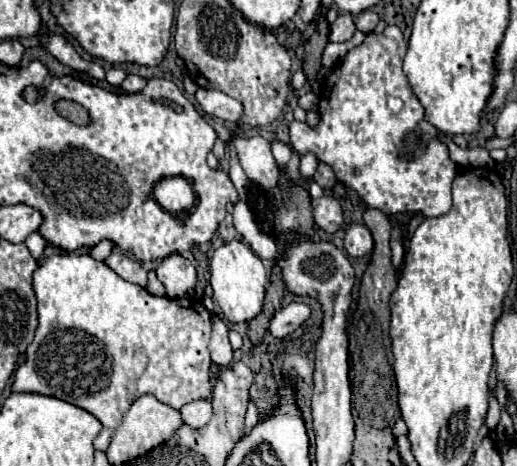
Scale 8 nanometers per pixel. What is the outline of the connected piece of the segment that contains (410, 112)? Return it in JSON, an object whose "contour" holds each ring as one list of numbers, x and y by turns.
{"contour":[[387,26,381,34,367,34,365,36,365,42,353,50,347,52,345,60,331,72,331,76,325,80,325,88,321,88,321,94,319,94,319,126,313,130,309,128,305,122,293,122,291,124,291,146,293,150,297,150,299,154,307,154,307,152,315,152,319,162,325,162,333,168,337,180,345,182,347,186,351,186,361,198,363,202,369,206,369,208,379,208,383,210,385,214,399,214,399,212,421,212,423,216,431,218,431,216,443,216,445,212,449,212,451,208,451,182,455,178,455,164,451,162,449,158,449,152,447,152,447,146,441,144,437,140,437,128,433,128,431,124,427,124,427,120,423,118,423,106,419,104,419,100,415,98,405,74,403,74,403,56,407,52,407,40,403,36,403,32,397,28,397,26]]}

